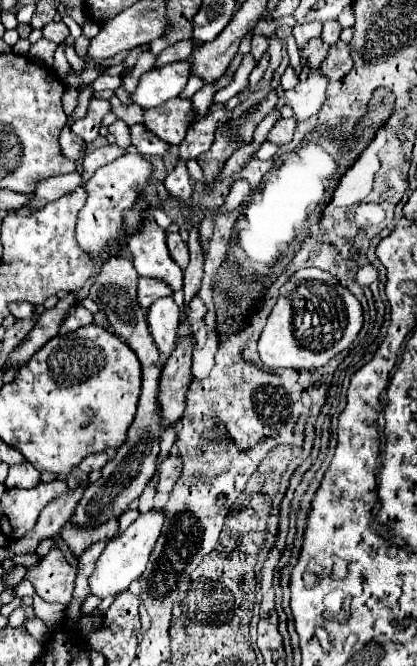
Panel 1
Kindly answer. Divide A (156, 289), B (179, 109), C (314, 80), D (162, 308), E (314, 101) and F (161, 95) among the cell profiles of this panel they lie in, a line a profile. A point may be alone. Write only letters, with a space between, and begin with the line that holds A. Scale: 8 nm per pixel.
A
B
C E
D
F

